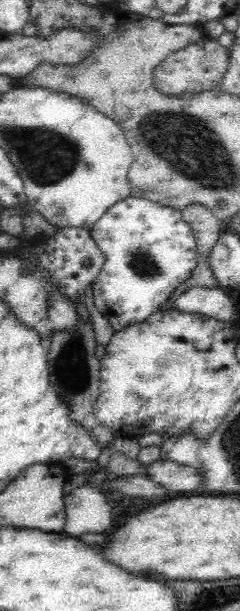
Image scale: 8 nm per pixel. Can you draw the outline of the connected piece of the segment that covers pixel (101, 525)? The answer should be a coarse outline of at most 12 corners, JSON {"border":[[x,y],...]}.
{"border":[[84,483],[63,498],[70,536],[108,532],[110,495]]}

